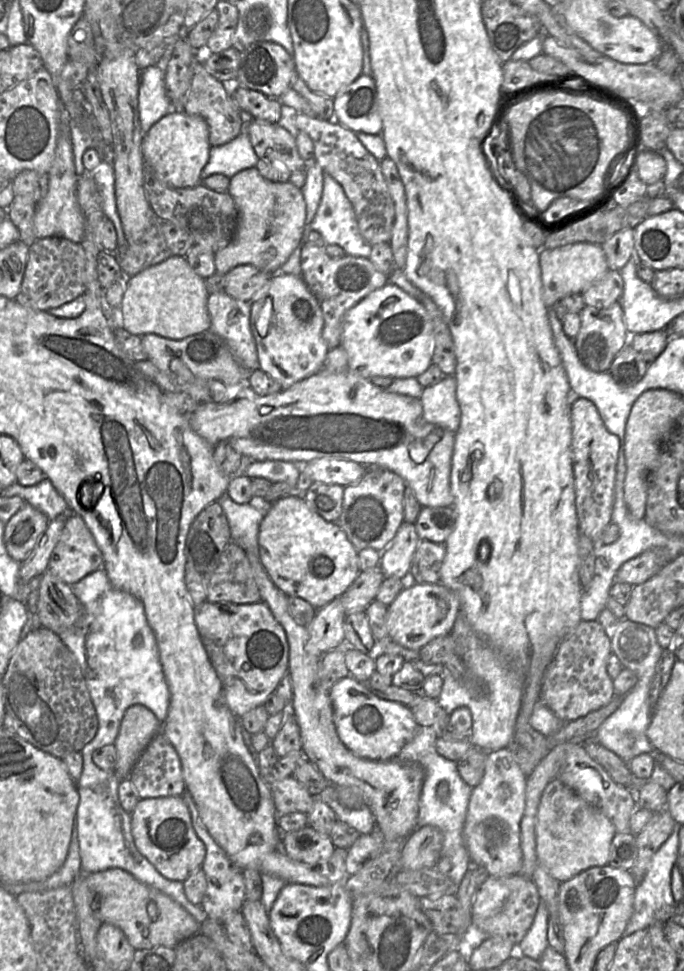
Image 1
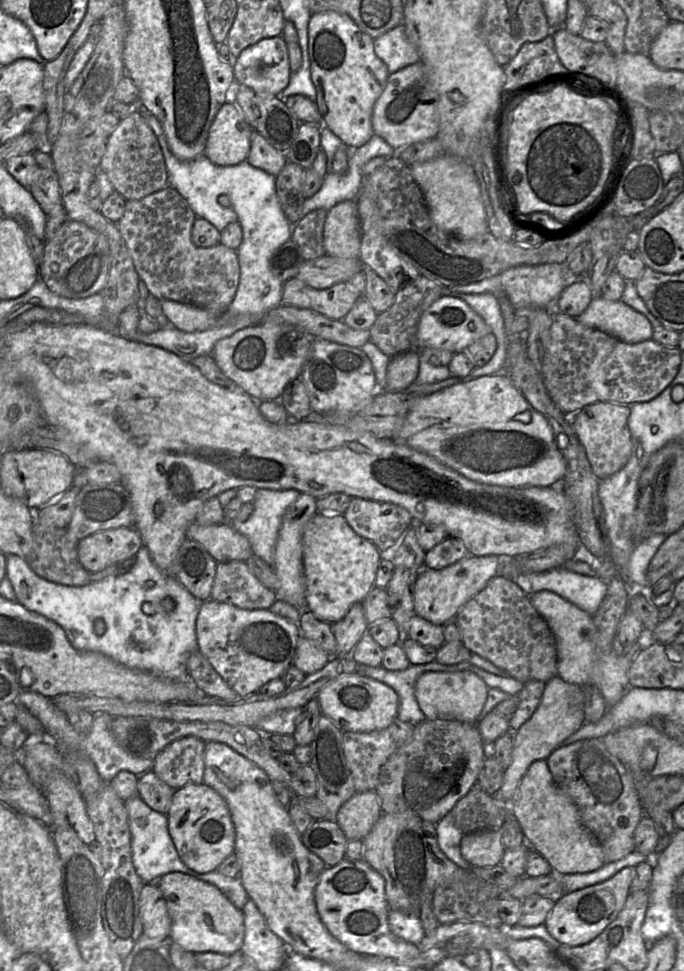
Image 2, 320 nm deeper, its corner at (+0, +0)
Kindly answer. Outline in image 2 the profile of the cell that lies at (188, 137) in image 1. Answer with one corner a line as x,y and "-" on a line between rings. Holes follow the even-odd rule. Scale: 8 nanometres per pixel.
224,103
209,129
203,155
218,166
240,164
248,157
253,131
237,104

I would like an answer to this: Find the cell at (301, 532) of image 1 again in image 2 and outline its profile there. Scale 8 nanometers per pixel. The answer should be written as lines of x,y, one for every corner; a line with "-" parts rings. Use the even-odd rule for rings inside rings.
317,512
303,532
305,609
319,620
334,624
343,619
351,606
363,602
375,586
381,552
359,536
344,515

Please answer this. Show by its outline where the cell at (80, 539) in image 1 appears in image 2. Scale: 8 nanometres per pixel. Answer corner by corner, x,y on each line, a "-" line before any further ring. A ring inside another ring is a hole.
119,527
98,531
77,542
77,554
81,565
89,572
133,558
143,545
135,528

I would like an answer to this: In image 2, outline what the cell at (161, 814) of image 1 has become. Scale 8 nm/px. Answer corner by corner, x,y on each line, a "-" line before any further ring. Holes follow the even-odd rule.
188,784
177,789
168,813
168,831
181,861
191,870
202,873
215,871
235,848
235,829
223,797
213,788

